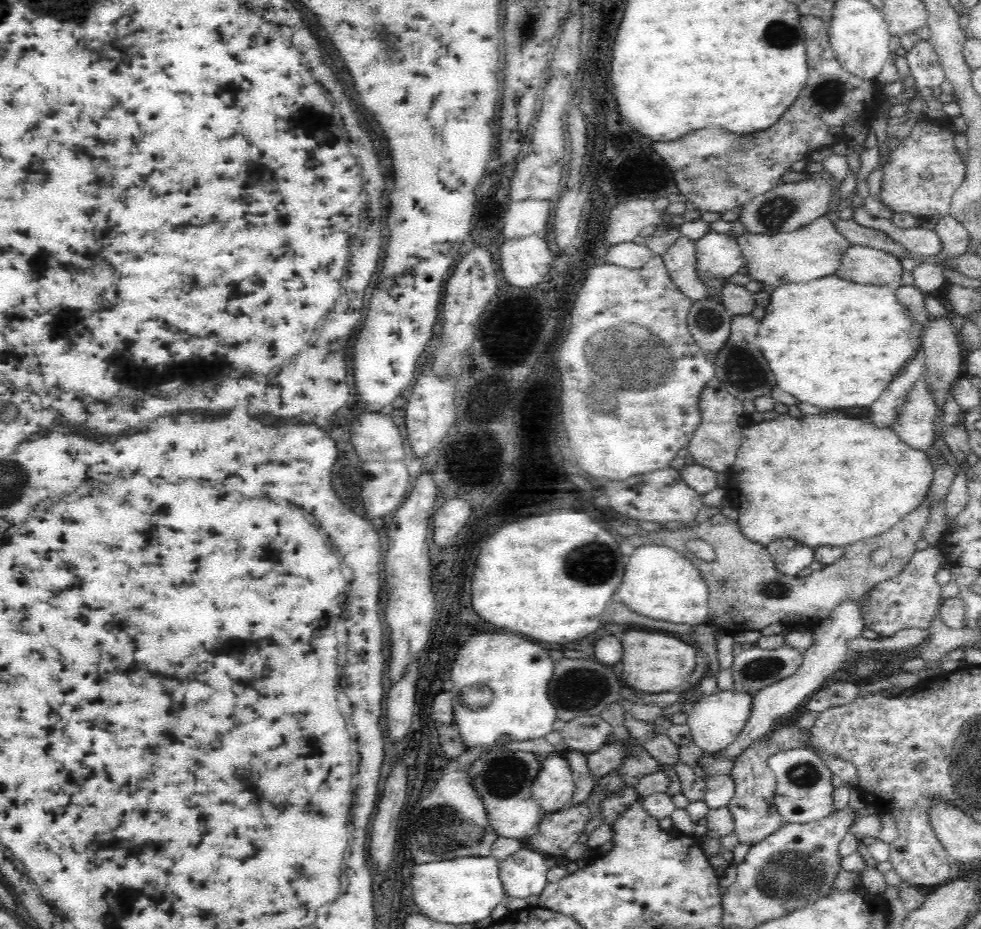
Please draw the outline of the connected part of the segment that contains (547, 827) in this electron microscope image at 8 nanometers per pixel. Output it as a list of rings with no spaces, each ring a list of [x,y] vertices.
[[[612,771],[607,775],[603,775],[599,778],[597,785],[594,787],[592,796],[581,807],[569,806],[569,808],[559,810],[555,813],[547,813],[543,815],[543,819],[539,822],[536,830],[529,836],[530,848],[537,852],[544,853],[548,857],[555,855],[563,855],[566,853],[574,843],[580,841],[583,838],[584,827],[588,824],[590,819],[598,816],[598,800],[600,800],[600,794],[602,790],[612,790],[616,786],[622,786],[623,781],[620,776]]]

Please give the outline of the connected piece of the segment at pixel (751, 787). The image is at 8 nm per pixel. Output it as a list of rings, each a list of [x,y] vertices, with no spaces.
[[[789,715],[777,721],[764,736],[756,736],[732,761],[730,773],[734,775],[736,781],[736,792],[729,805],[735,820],[734,832],[740,843],[757,844],[758,840],[762,840],[764,836],[776,832],[776,829],[784,823],[783,816],[780,814],[775,803],[777,778],[767,763],[770,756],[775,752],[790,748],[812,749],[823,757],[834,776],[837,776],[842,783],[854,786],[854,782],[856,782],[856,769],[854,769],[854,765],[844,760],[839,754],[827,750],[825,746],[815,744],[813,742],[814,739],[813,726],[800,728],[800,720],[794,720]]]

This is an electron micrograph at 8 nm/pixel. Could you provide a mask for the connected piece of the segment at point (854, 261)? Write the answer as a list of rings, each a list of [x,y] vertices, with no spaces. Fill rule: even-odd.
[[[853,244],[844,255],[837,275],[856,282],[890,284],[900,288],[904,274],[900,261],[897,256],[884,250]]]

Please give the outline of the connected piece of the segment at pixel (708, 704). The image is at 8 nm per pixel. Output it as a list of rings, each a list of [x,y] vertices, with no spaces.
[[[720,691],[706,695],[694,704],[693,711],[687,716],[694,743],[706,752],[714,752],[735,741],[746,724],[752,697],[744,691]]]

